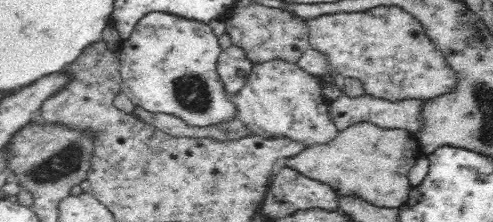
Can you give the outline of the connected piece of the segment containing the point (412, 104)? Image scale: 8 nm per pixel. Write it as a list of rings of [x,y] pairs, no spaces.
[[[340,92],[337,98],[334,98],[331,102],[331,113],[333,113],[333,121],[335,121],[335,124],[341,130],[345,130],[349,126],[355,126],[361,122],[369,122],[383,129],[407,130],[413,134],[420,125],[420,120],[418,120],[420,104],[421,102],[413,98],[405,98],[392,102],[392,100],[376,98],[376,96],[367,94],[367,92],[363,96],[357,97]]]

